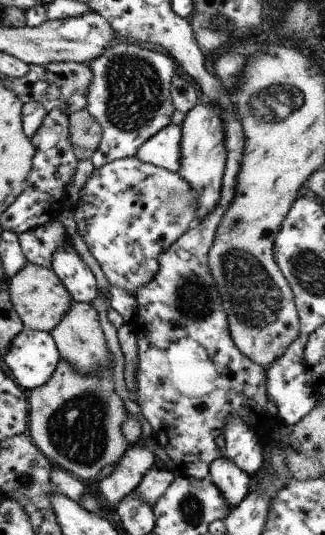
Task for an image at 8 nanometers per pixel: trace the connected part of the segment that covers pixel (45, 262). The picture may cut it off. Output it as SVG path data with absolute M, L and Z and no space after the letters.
M55 219L49 224L30 229L18 235L22 251L29 264L39 267L52 267L54 256L65 243L71 243L67 231L61 222Z

